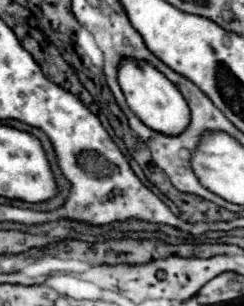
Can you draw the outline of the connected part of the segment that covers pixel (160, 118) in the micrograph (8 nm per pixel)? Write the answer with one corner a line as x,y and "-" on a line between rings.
122,60
118,68
118,82
122,86
122,92
126,96
126,102
130,110
152,130
160,134
180,134
184,126
188,126
188,104
184,102
184,96
160,74
154,66
148,66
148,62
134,62
134,60

